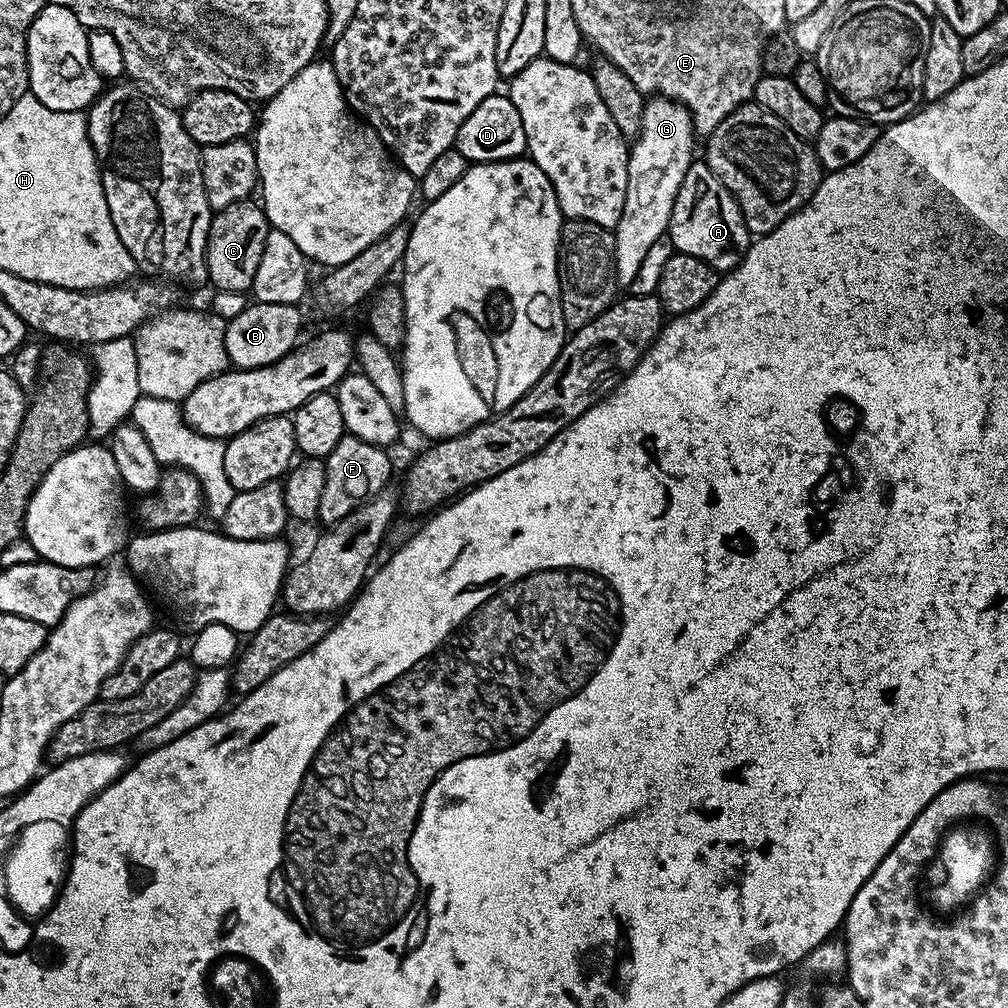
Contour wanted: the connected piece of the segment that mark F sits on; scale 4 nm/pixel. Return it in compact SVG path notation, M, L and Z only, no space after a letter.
M345 434L334 446L334 450L324 460L326 486L322 486L322 502L318 504L318 520L324 526L336 524L346 514L358 510L377 496L382 489L389 487L392 476L392 460L379 444L362 442L362 438Z

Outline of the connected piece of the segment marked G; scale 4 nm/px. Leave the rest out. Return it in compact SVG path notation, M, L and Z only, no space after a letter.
M652 98L645 103L642 130L631 141L628 153L626 202L622 206L622 218L618 218L614 229L617 285L632 285L634 274L638 274L650 246L667 233L678 186L682 186L686 170L694 163L692 136L692 115L681 104L663 98Z

